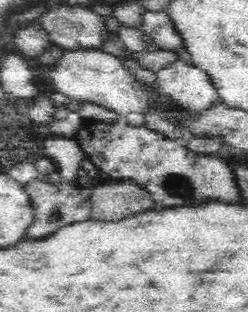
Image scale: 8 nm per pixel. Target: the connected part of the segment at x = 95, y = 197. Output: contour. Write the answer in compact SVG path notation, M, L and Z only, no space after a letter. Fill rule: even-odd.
M125 180L96 186L88 201L91 219L107 222L155 208L155 202L143 187Z

